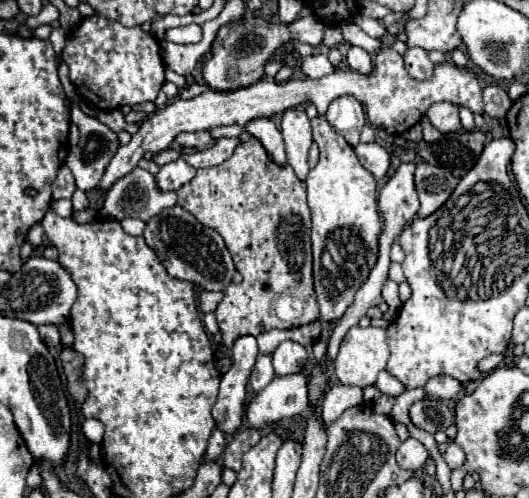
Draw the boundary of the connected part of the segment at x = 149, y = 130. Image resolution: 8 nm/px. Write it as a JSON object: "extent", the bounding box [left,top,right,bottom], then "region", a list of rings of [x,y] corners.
{"extent":[99,47,483,189],"region":[[[381,47],[375,55],[373,71],[367,75],[361,75],[351,69],[337,69],[331,75],[325,75],[317,81],[289,79],[285,83],[275,83],[271,79],[263,79],[263,81],[257,81],[249,87],[241,87],[235,91],[225,91],[225,93],[205,91],[203,95],[189,99],[189,101],[177,99],[171,105],[167,103],[165,107],[157,109],[153,117],[149,115],[141,123],[139,131],[131,137],[127,145],[121,145],[117,149],[113,161],[105,169],[105,175],[99,187],[109,189],[117,179],[131,173],[146,151],[153,154],[165,151],[181,131],[207,131],[207,129],[223,127],[223,125],[245,125],[255,117],[271,117],[279,111],[287,111],[305,101],[313,101],[317,111],[325,113],[329,103],[341,95],[353,95],[365,107],[365,115],[371,121],[371,125],[377,129],[383,127],[391,135],[401,135],[409,131],[413,125],[419,123],[419,119],[427,113],[427,109],[439,101],[463,105],[471,109],[473,113],[483,113],[481,85],[473,73],[457,67],[453,61],[445,61],[445,63],[435,65],[433,77],[429,81],[417,81],[407,73],[401,55],[395,49]]]}

